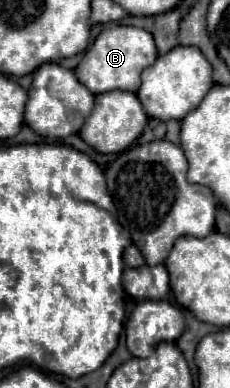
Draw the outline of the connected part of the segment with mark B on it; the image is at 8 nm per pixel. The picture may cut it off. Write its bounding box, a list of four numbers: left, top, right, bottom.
[74,25,158,95]

